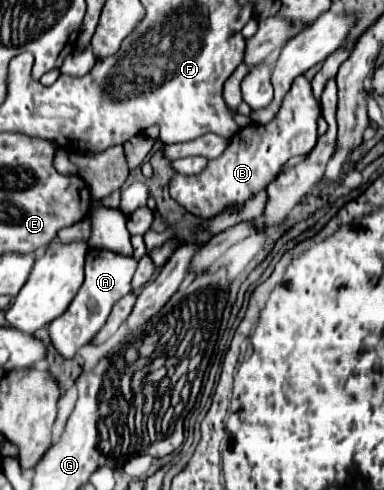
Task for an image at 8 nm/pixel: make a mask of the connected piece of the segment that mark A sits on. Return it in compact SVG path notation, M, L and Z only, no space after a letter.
M89 249L85 257L85 283L81 285L79 293L71 301L69 309L49 323L49 335L55 349L65 357L71 359L83 345L91 343L91 339L99 333L105 325L113 305L131 291L131 279L137 269L137 259L119 255L113 251L103 249Z

